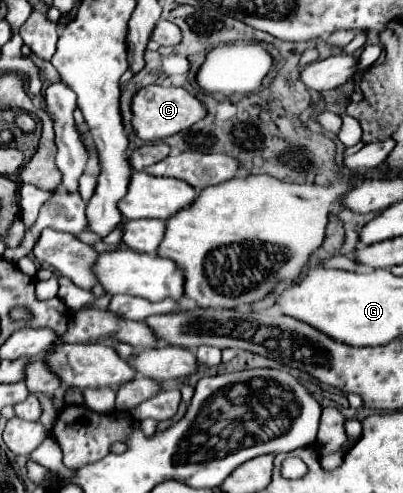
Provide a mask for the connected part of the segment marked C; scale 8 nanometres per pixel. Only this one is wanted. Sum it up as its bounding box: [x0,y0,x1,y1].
[131,85,205,141]

